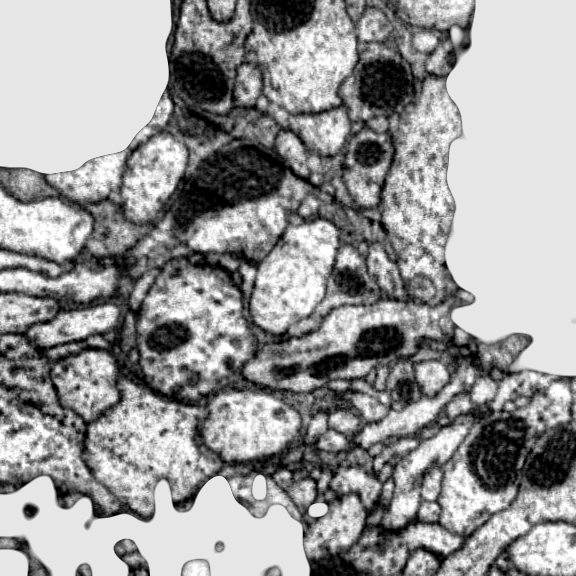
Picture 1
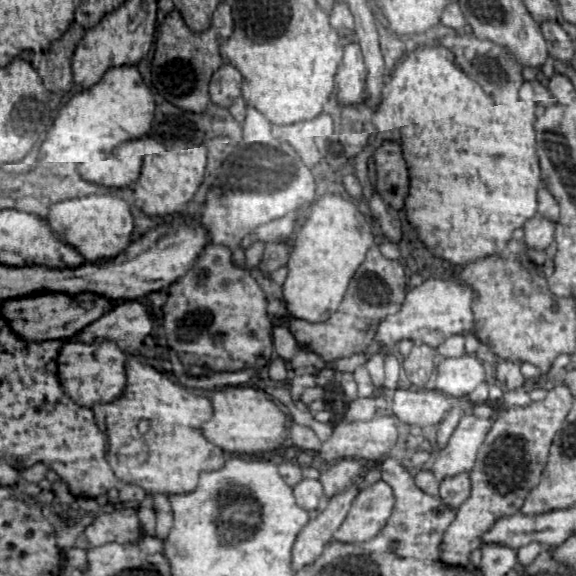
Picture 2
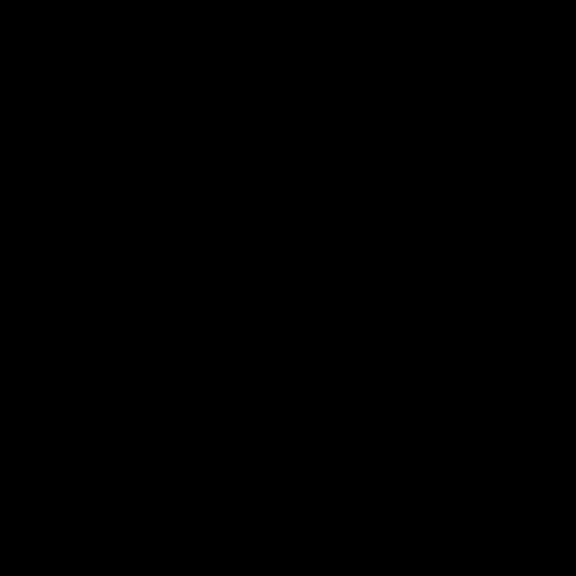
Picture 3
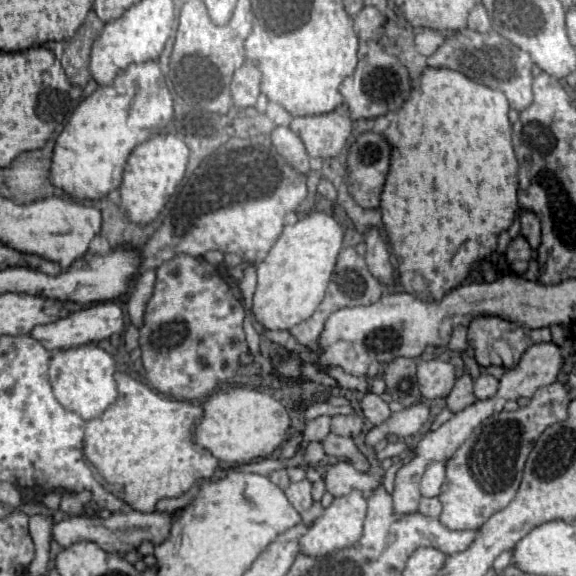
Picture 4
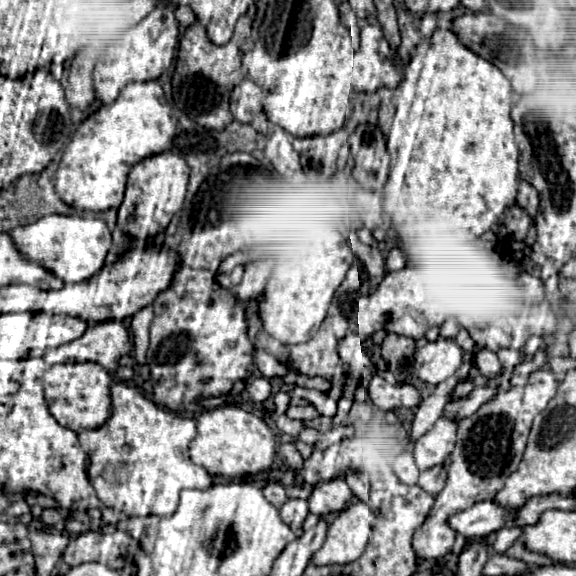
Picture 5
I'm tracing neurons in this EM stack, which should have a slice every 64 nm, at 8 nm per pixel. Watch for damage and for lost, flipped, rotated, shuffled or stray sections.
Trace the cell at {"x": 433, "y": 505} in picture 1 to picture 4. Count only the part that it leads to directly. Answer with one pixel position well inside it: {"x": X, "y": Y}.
{"x": 432, "y": 508}

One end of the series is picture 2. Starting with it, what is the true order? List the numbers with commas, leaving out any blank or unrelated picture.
2, 5, 4, 1

